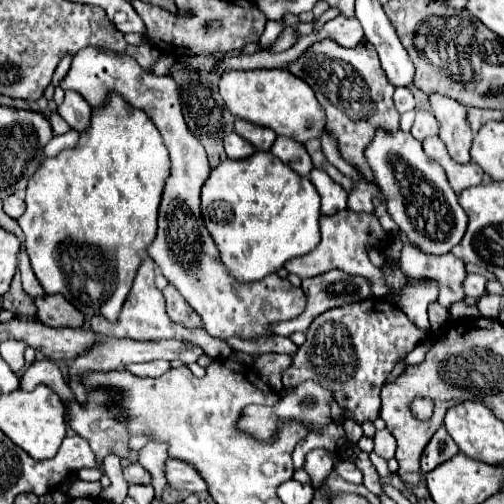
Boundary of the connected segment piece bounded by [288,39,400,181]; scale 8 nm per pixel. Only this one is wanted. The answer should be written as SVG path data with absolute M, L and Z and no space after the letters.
M324 39L320 43L314 43L288 69L314 89L316 99L326 111L326 129L338 139L342 157L354 163L370 181L374 181L374 175L370 175L370 167L366 167L364 161L366 143L374 139L376 127L394 129L400 121L400 113L392 103L394 85L388 81L378 53L374 53L374 49L368 45L346 49L330 39Z

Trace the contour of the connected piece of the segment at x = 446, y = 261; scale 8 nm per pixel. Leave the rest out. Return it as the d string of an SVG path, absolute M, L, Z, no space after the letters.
M405 245L400 253L400 267L406 271L406 275L414 277L428 277L438 283L440 295L438 303L448 307L452 301L460 301L466 297L462 281L466 279L466 265L456 259L452 253L446 253L442 257L434 255L422 255L419 249L411 245Z

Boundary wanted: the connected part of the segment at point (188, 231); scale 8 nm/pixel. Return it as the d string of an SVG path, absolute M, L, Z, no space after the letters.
M86 47L74 55L72 67L60 81L60 87L78 91L92 107L102 105L110 91L118 91L130 105L146 111L158 127L164 145L170 151L172 171L160 203L158 235L148 247L148 255L156 261L162 275L182 293L186 303L202 317L202 327L212 337L266 337L270 323L294 319L306 309L304 291L292 287L288 279L280 279L274 273L260 281L234 283L234 279L226 275L222 263L218 263L218 253L214 251L214 243L200 215L200 189L208 179L210 165L204 147L186 127L180 109L178 87L170 75L158 77L138 67L138 63L134 63L134 59L128 55L118 55L100 47Z

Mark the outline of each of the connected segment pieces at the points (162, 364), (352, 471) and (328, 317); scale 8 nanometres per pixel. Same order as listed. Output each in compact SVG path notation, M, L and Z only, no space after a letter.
M148 361L148 363L130 363L124 367L126 371L138 375L138 377L158 377L166 369L170 369L168 361Z
M340 461L340 463L336 463L336 465L334 465L334 471L336 471L342 479L346 479L346 481L350 481L350 483L362 483L362 473L360 473L358 467L356 467L354 463L350 463L350 461Z
M372 297L362 303L342 305L324 311L312 321L306 331L306 343L302 343L298 351L290 355L292 365L282 371L282 383L284 387L298 387L300 383L304 383L304 379L312 379L332 393L334 401L344 409L346 419L354 419L356 423L374 421L380 415L380 389L386 383L388 373L398 361L406 357L406 353L410 353L422 341L422 337L422 331L418 331L418 327L414 327L414 323L410 323L410 319L386 299Z

